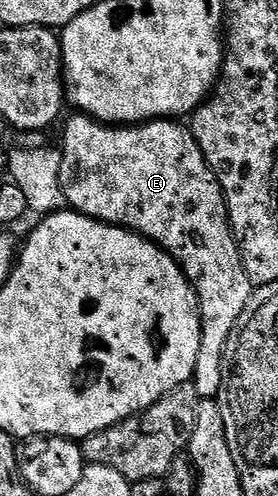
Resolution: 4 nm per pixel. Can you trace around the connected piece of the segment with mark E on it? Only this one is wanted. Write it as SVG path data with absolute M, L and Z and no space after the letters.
M82 113L72 114L67 128L63 131L63 147L61 146L62 159L60 161L59 181L62 197L66 206L72 211L78 211L80 215L87 215L90 219L97 219L101 223L110 223L112 227L126 227L128 231L138 231L146 234L153 243L158 243L164 251L170 251L171 256L179 262L179 268L185 273L185 277L191 282L196 297L199 299L199 320L201 321L201 353L197 353L197 365L195 366L194 384L200 399L218 400L223 380L223 354L227 348L229 337L233 329L239 326L239 320L247 314L251 307L253 284L247 275L243 259L239 256L239 246L235 244L235 236L231 233L231 218L227 215L227 201L223 198L223 190L219 187L210 165L205 161L197 141L191 136L190 130L183 127L179 121L152 121L138 125L104 125L89 115Z

